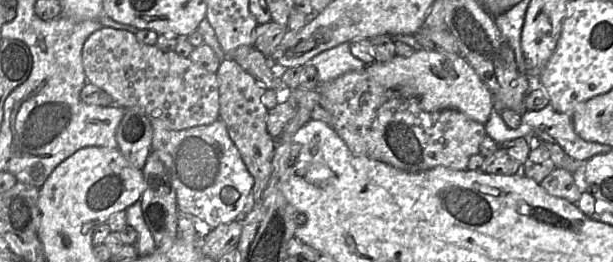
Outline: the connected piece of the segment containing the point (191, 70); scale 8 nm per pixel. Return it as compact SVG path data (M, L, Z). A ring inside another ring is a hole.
M103 27L93 32L84 43L82 61L87 81L110 94L114 101L112 106L139 107L149 118L152 127L182 130L208 125L219 119L217 72L211 73L175 51L163 52L155 45L143 44L129 31Z

